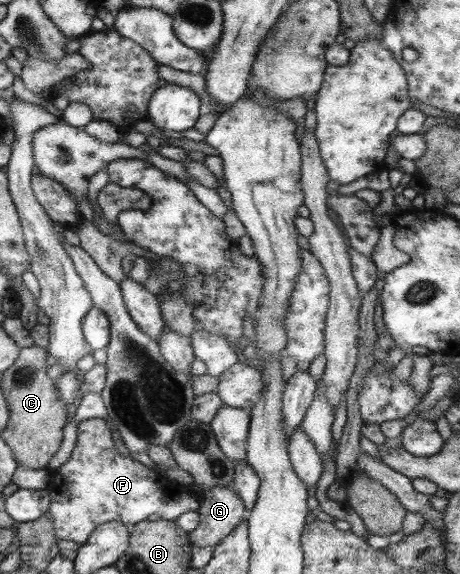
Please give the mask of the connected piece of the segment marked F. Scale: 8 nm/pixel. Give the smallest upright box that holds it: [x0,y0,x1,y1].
[47,420,201,545]

